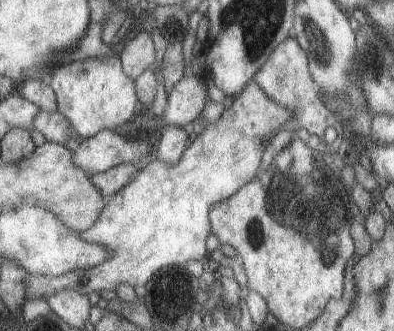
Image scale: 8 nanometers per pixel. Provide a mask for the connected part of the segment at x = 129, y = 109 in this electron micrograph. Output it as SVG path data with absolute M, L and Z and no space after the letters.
M121 55L79 59L71 65L65 65L51 79L51 87L59 99L59 113L63 113L73 123L83 139L93 139L101 131L115 131L133 119L133 115L137 115L135 111L139 111L141 105L141 99L137 95L137 79L125 73Z

